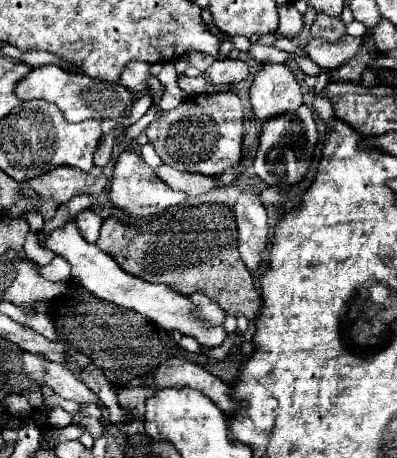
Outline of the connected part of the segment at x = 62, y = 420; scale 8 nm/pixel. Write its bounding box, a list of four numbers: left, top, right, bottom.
[49,405,71,427]

